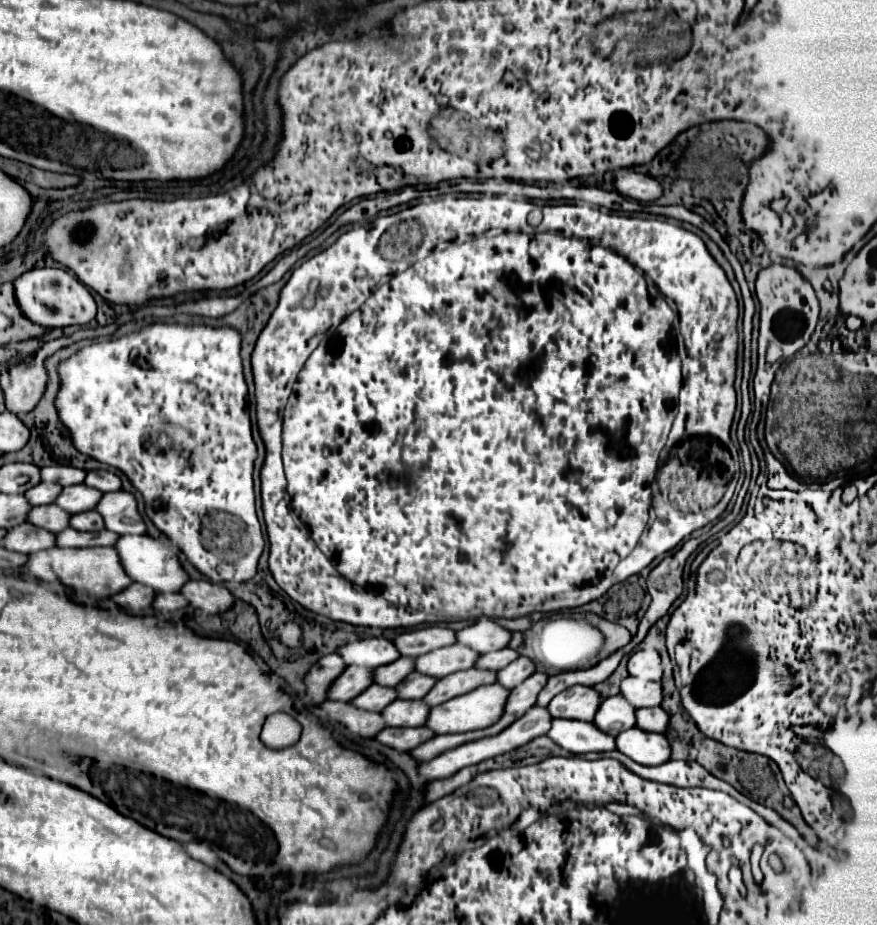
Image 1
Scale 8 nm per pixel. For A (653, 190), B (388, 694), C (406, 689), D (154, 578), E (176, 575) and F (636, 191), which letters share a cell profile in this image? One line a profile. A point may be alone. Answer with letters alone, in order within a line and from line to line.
A F
B
C
D E

